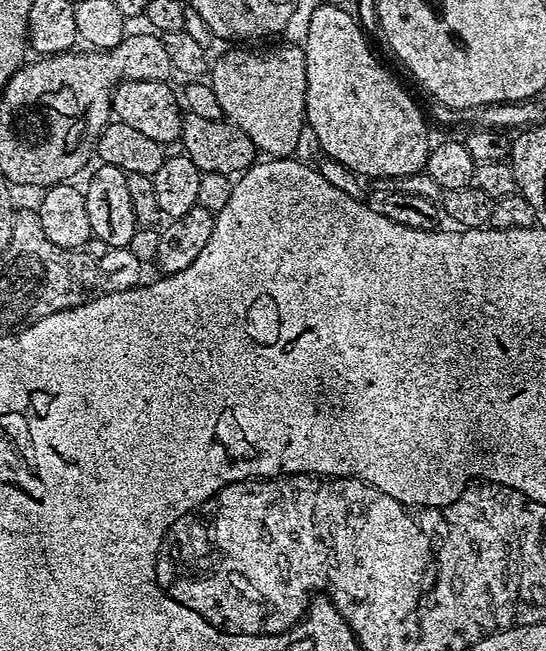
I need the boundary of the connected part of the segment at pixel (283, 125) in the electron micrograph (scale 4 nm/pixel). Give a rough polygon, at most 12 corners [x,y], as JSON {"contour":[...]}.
{"contour":[[303,47],[230,50],[208,82],[257,151],[291,157]]}

